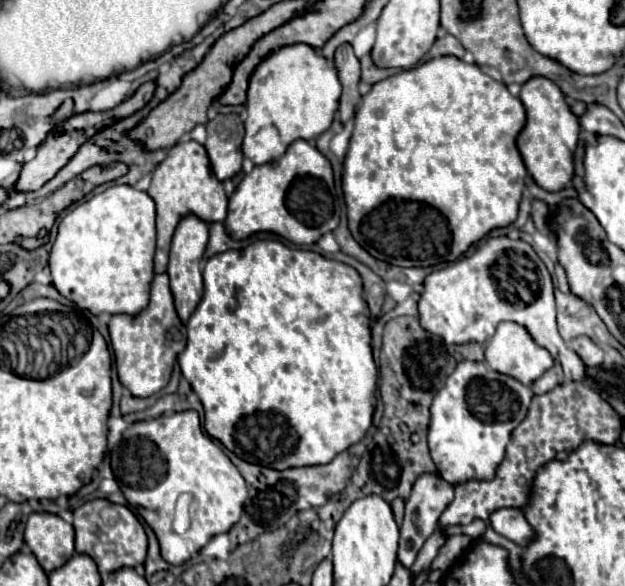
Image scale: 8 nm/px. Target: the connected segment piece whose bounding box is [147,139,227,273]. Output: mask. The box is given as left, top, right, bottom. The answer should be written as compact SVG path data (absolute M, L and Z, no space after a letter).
M193 139L179 141L175 147L169 149L167 157L159 163L155 173L151 175L147 193L157 205L157 251L155 251L157 273L163 273L167 269L171 237L177 223L185 215L193 213L207 223L223 221L227 215L227 195L223 191L223 183L213 175L205 147Z

